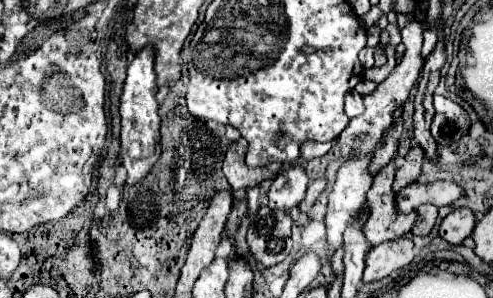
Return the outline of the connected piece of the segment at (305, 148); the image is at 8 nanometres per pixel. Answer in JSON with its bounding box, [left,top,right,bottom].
[301,139,335,160]

